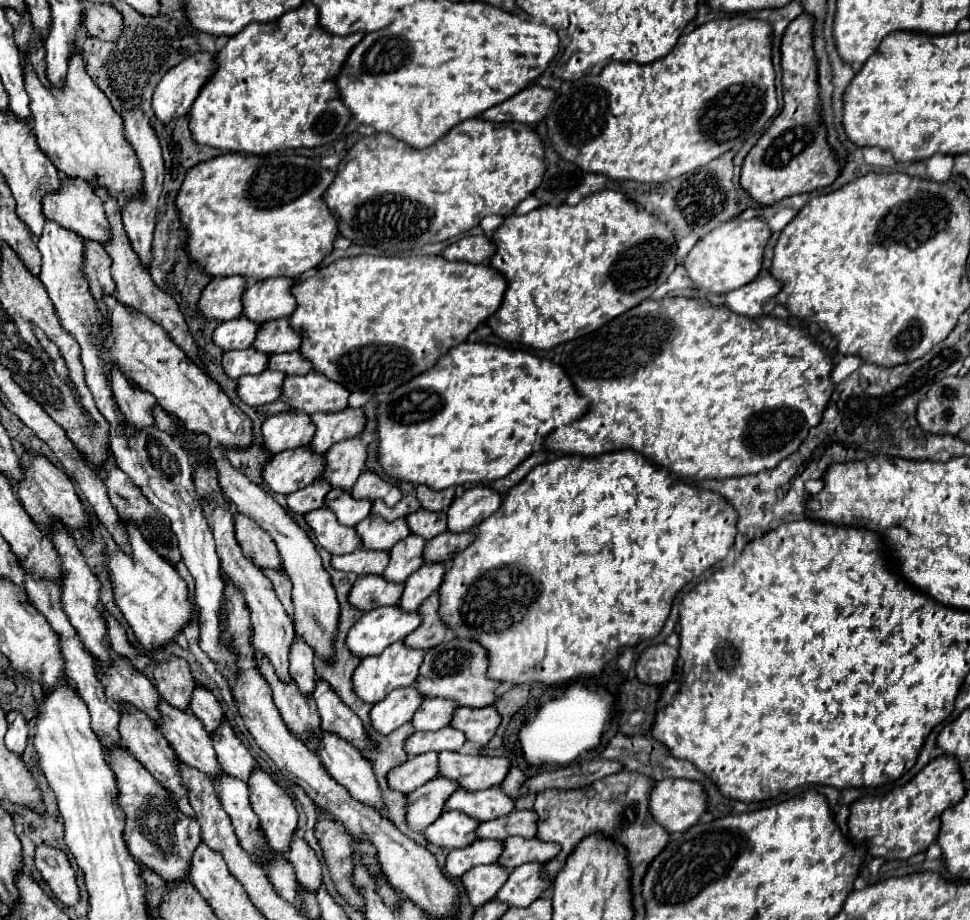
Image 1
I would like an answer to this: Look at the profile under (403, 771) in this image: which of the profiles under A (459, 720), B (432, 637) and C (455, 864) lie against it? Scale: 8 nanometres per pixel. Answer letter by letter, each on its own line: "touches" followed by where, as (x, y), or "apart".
A: apart
B: apart
C: apart

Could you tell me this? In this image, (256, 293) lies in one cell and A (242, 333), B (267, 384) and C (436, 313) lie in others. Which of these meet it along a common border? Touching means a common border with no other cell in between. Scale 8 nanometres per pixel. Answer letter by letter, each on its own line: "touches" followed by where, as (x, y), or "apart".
A: touches (250, 319)
B: apart
C: touches (294, 298)

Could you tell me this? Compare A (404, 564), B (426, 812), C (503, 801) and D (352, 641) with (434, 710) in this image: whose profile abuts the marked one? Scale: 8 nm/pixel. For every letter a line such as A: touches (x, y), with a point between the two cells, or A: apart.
A: apart
B: apart
C: apart
D: apart

